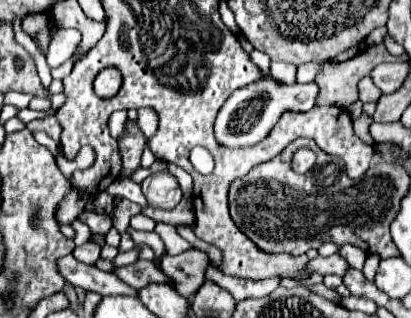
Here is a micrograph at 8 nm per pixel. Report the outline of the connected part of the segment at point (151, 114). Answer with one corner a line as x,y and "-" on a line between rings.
141,107
139,117
137,117
137,125
143,131
143,135
147,139
151,139
155,135
155,131
157,131
157,113
151,107
145,107
145,109

